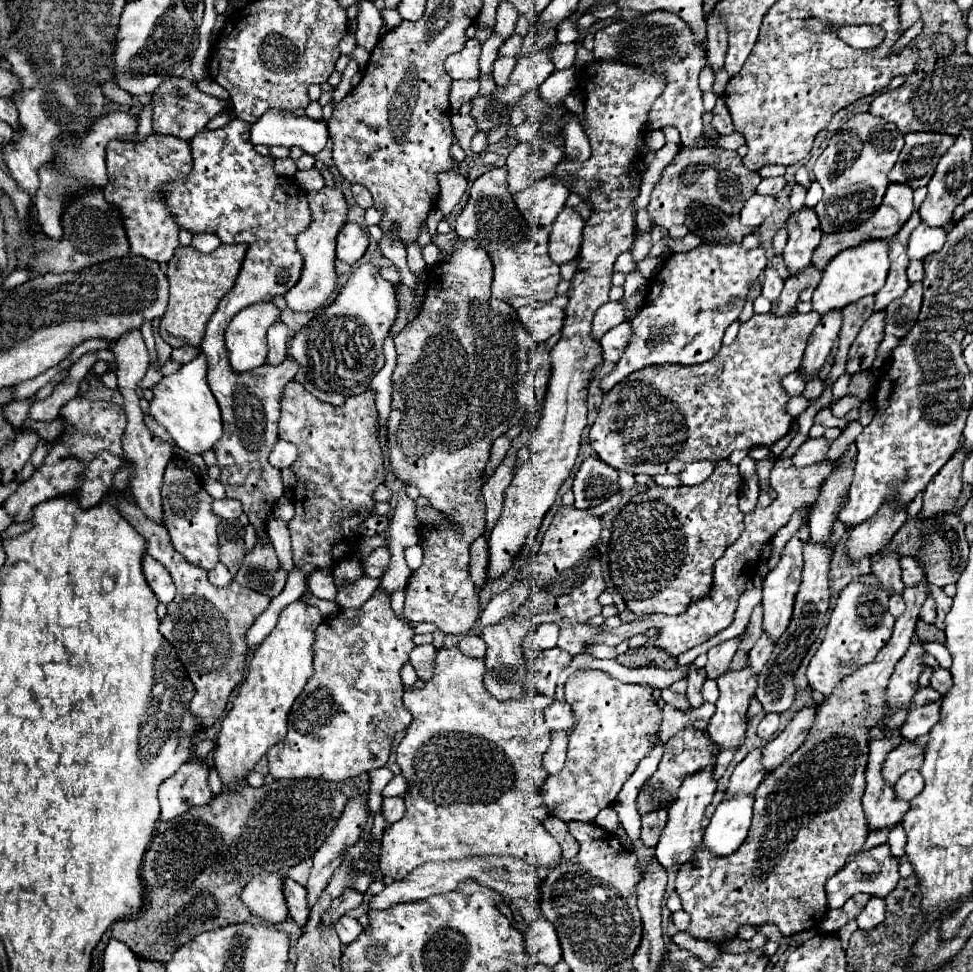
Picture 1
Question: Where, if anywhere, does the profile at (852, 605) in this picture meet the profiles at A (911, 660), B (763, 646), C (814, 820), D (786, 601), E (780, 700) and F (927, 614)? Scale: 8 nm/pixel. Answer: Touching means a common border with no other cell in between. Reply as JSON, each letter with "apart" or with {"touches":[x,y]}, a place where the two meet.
{"A":"apart","B":"apart","C":{"touches":[866,663]},"D":"apart","E":{"touches":[825,621]},"F":"apart"}

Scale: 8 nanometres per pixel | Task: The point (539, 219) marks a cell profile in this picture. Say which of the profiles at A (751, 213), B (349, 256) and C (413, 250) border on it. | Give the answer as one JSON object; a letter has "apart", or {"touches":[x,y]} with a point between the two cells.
{"A":"apart","B":"apart","C":"apart"}

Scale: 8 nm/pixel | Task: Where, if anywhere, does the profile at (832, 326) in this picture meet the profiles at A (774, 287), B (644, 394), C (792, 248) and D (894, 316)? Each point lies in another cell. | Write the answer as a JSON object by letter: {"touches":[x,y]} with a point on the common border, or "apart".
{"A":"apart","B":{"touches":[806,342]},"C":"apart","D":"apart"}

